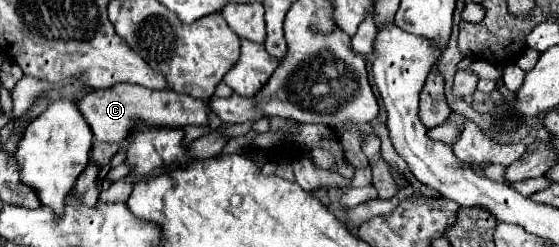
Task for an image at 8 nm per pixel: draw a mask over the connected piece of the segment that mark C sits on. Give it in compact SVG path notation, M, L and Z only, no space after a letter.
M118 83L116 87L108 87L108 89L94 89L78 97L74 103L80 109L82 117L86 119L86 123L90 125L94 141L106 141L106 143L122 143L136 121L154 127L206 125L208 123L206 115L210 111L206 101L194 99L190 95L180 95L170 89L152 91L132 83Z

